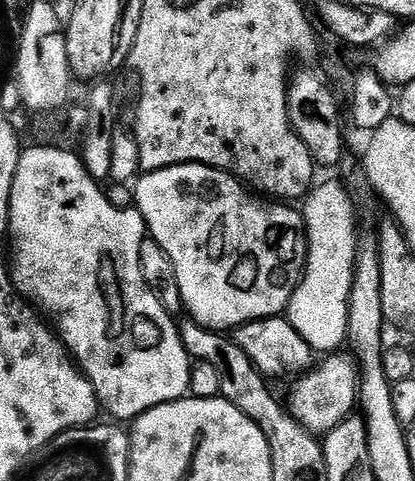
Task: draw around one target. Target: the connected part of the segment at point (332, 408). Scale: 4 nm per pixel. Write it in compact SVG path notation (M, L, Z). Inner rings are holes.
M330 353L326 359L317 364L313 369L305 372L297 380L294 392L290 395L288 410L297 423L306 432L315 436L325 436L326 432L336 429L340 421L344 421L349 415L355 414L358 403L358 385L360 382L360 372L353 354Z

